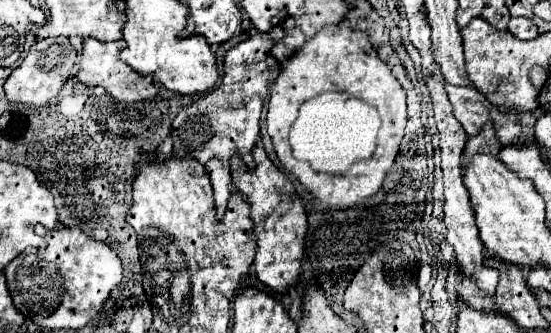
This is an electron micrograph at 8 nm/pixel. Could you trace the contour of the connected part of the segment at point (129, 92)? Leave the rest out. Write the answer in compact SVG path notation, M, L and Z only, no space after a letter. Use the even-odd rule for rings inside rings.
M87 39L83 43L83 51L81 51L81 61L79 61L79 71L77 71L77 79L83 85L101 85L107 95L119 103L137 103L137 101L145 101L145 99L153 99L159 91L159 85L151 81L151 77L143 77L137 75L127 63L123 63L119 59L117 53L117 43L101 43L97 39Z

